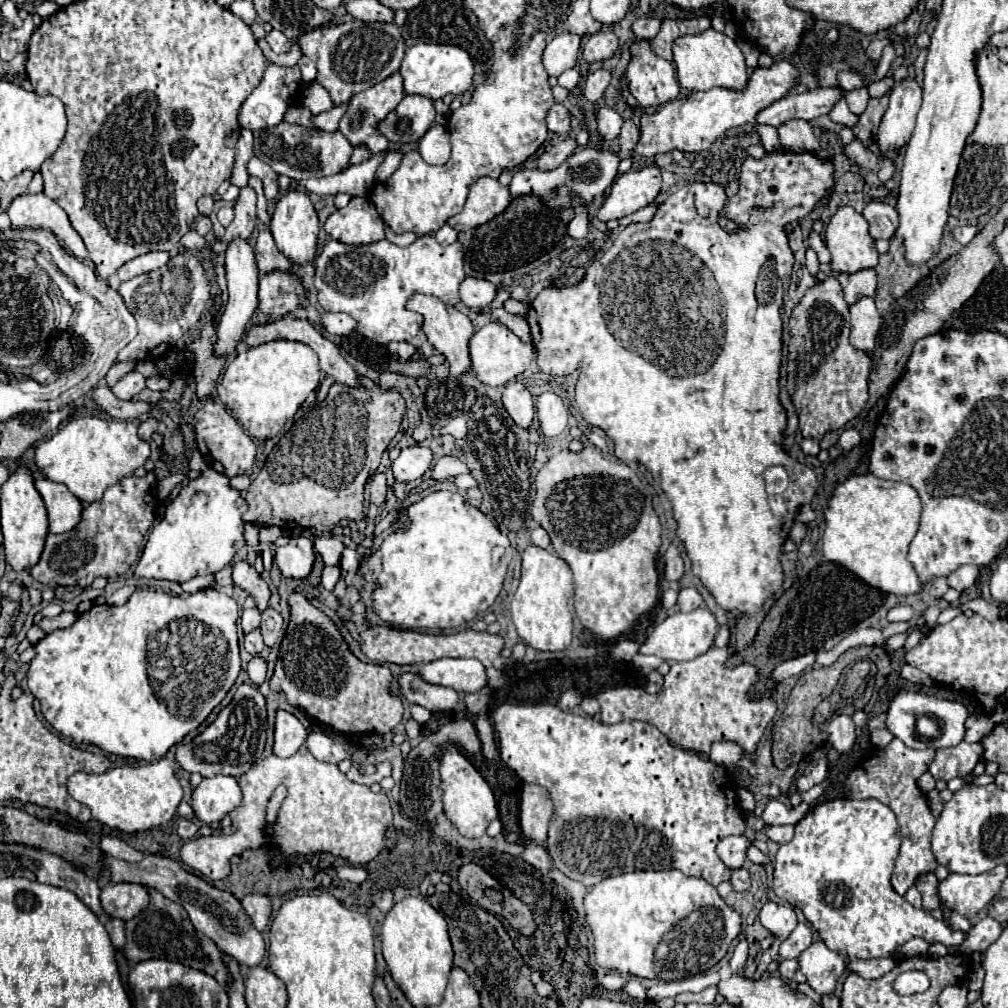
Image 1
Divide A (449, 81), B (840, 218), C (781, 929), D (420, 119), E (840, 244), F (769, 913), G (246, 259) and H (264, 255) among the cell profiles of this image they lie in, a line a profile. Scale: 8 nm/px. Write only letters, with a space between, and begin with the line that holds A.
A
B E
C F
D
G
H

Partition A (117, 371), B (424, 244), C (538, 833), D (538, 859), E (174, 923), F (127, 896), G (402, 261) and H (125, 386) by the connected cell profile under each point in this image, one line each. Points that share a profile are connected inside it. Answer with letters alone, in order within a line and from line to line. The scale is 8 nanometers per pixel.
A
B G
C
D
E
F
H

